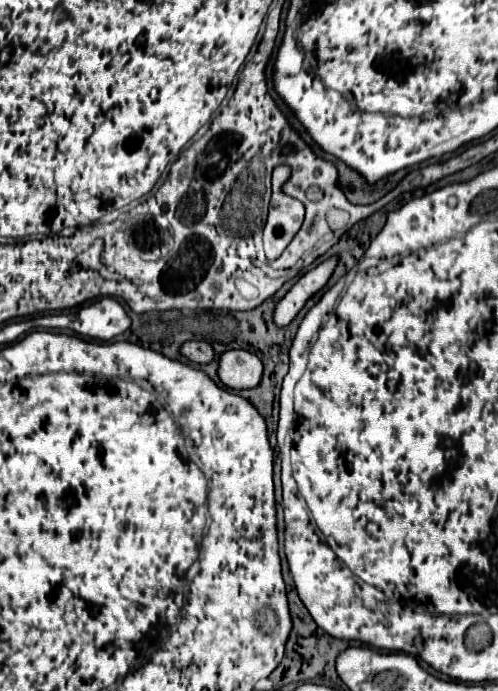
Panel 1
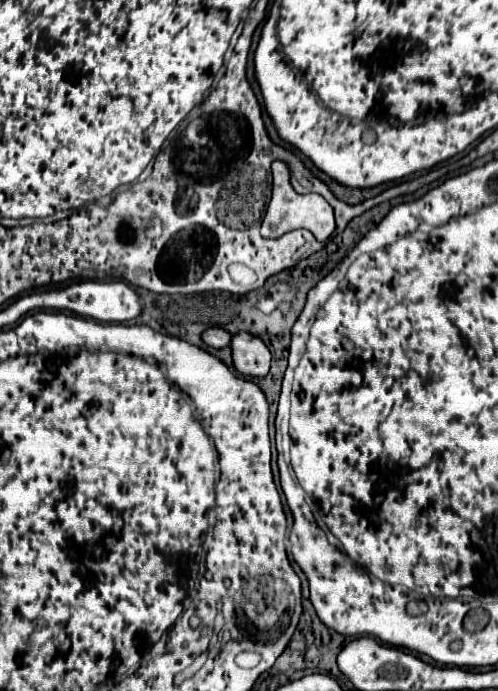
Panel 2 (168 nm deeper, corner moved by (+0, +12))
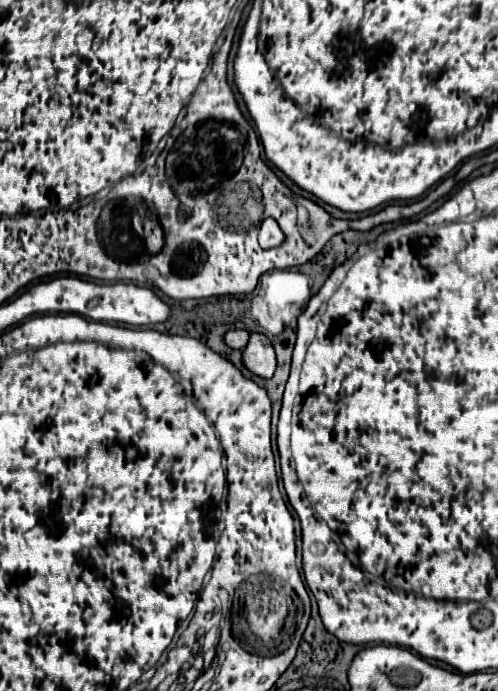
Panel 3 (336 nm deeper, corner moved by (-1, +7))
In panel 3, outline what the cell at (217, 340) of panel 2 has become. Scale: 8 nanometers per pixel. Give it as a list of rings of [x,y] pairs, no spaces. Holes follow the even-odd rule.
[[[227,331],[223,335],[223,341],[231,349],[243,349],[247,345],[247,341],[249,341],[249,333],[247,331]]]

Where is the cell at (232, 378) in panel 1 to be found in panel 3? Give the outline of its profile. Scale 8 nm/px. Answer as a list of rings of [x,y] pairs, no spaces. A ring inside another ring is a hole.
[[[251,333],[249,345],[243,349],[243,365],[257,377],[269,379],[275,373],[275,351],[271,341],[261,333]]]

